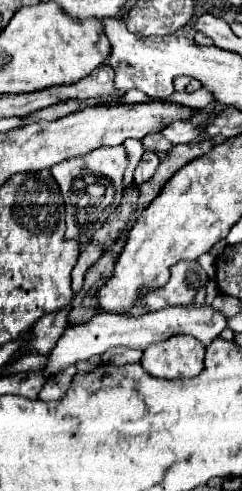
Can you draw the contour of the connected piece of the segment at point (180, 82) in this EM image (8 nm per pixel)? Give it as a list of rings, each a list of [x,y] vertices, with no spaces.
[[[178,76],[174,80],[174,89],[176,92],[194,92],[200,88],[200,82],[190,76]]]

